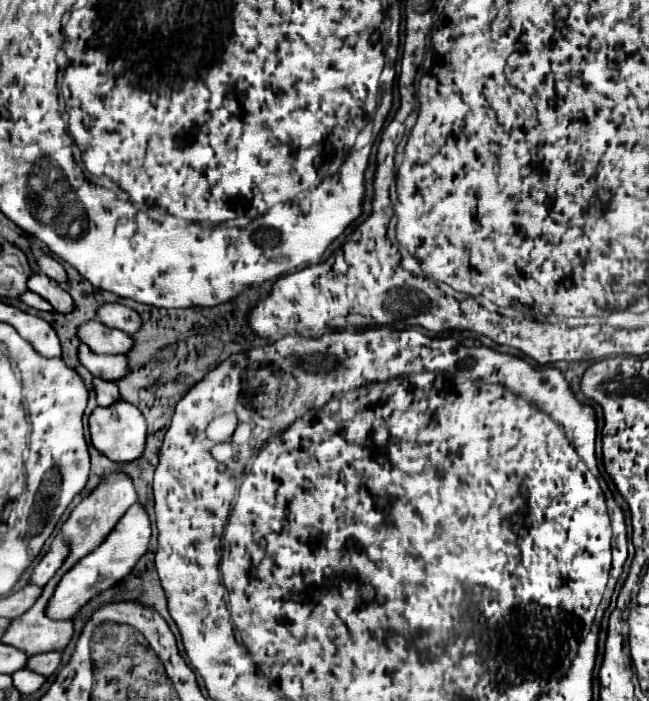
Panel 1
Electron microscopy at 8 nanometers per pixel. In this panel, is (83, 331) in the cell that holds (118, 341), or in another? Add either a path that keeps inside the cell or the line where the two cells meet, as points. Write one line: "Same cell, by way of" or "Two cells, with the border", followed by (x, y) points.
Same cell, by way of (100, 339)

